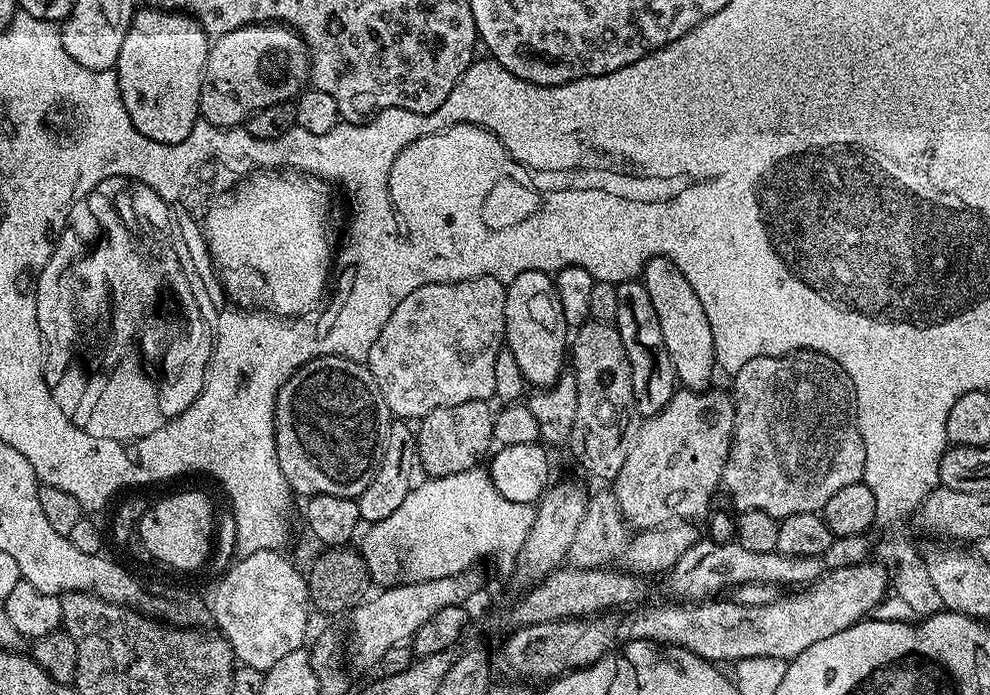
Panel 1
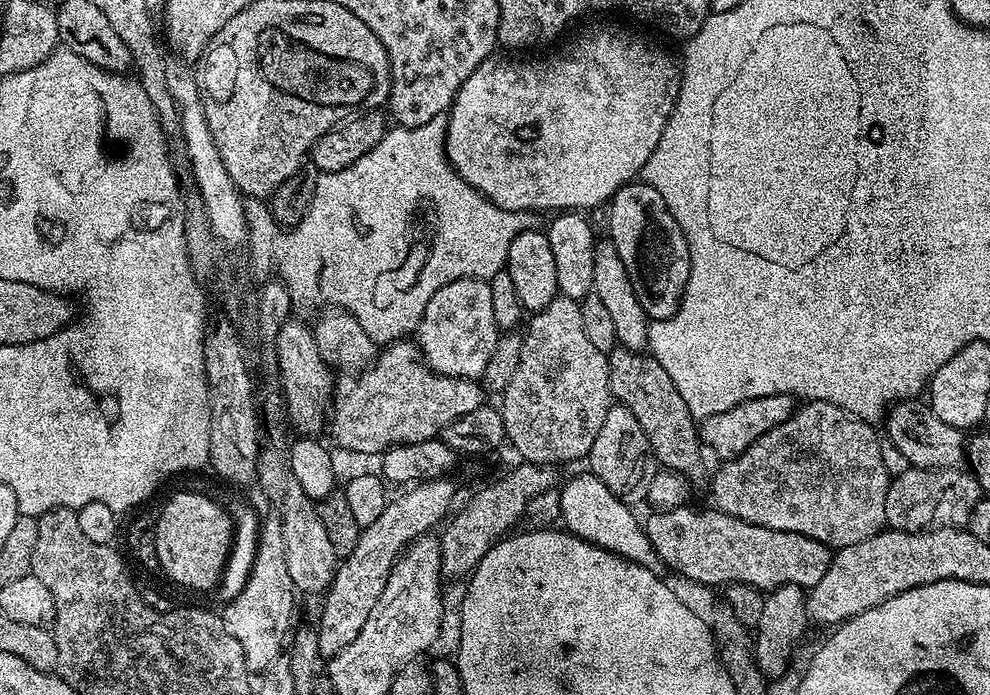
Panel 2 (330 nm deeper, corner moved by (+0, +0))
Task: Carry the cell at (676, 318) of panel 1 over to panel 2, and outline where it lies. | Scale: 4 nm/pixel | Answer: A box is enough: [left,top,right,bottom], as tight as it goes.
[607,182,690,322]

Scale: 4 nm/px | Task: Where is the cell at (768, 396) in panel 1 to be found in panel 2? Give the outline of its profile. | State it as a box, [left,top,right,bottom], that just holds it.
[712,400,890,550]

